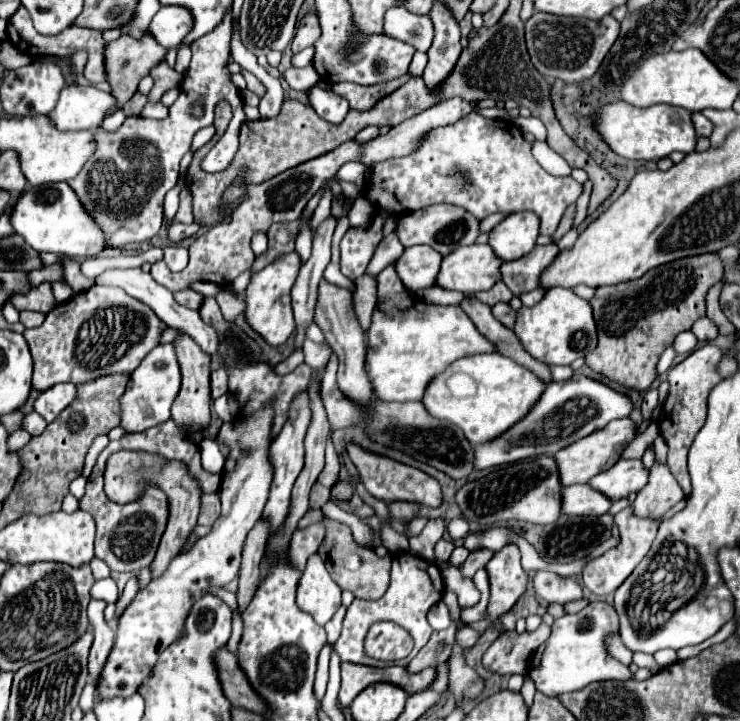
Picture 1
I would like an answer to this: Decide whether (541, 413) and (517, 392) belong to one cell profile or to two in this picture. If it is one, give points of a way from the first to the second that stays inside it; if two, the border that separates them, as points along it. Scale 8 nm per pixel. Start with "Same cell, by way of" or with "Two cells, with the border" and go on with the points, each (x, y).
Two cells, with the border (505, 434), (511, 427), (515, 426), (515, 423), (521, 422), (530, 413), (531, 407), (538, 403), (543, 391), (548, 387), (548, 383)

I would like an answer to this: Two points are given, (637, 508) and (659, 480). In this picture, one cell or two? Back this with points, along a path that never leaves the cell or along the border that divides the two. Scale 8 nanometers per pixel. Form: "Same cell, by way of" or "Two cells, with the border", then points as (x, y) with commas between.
Same cell, by way of (651, 495)

